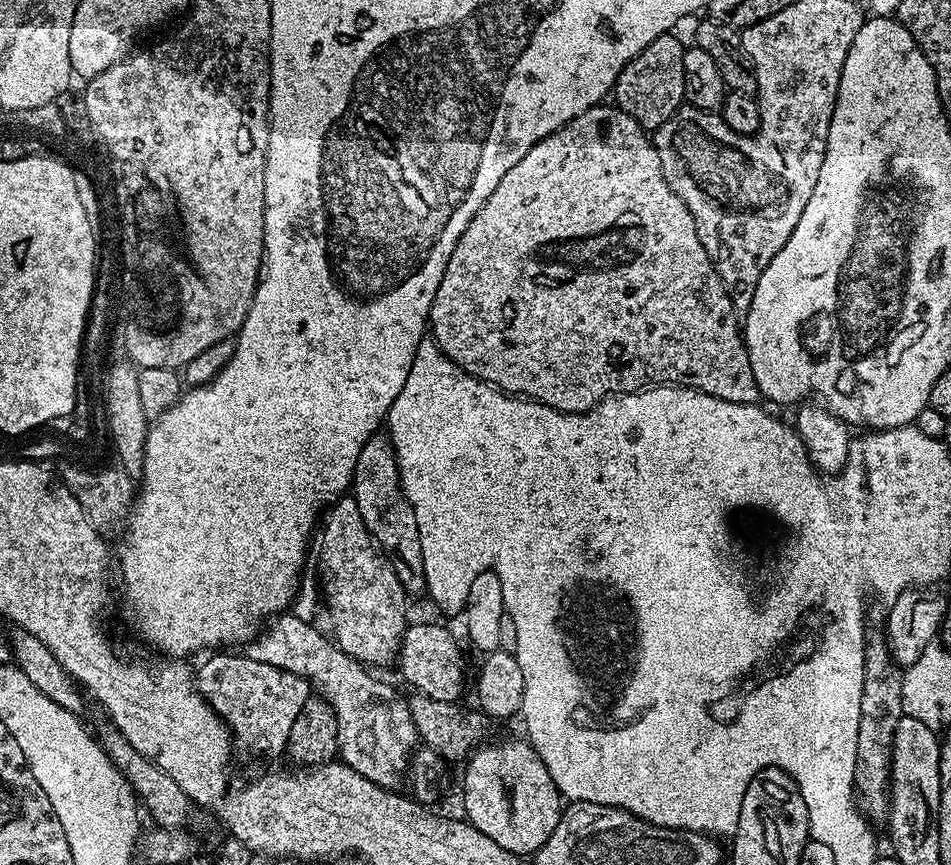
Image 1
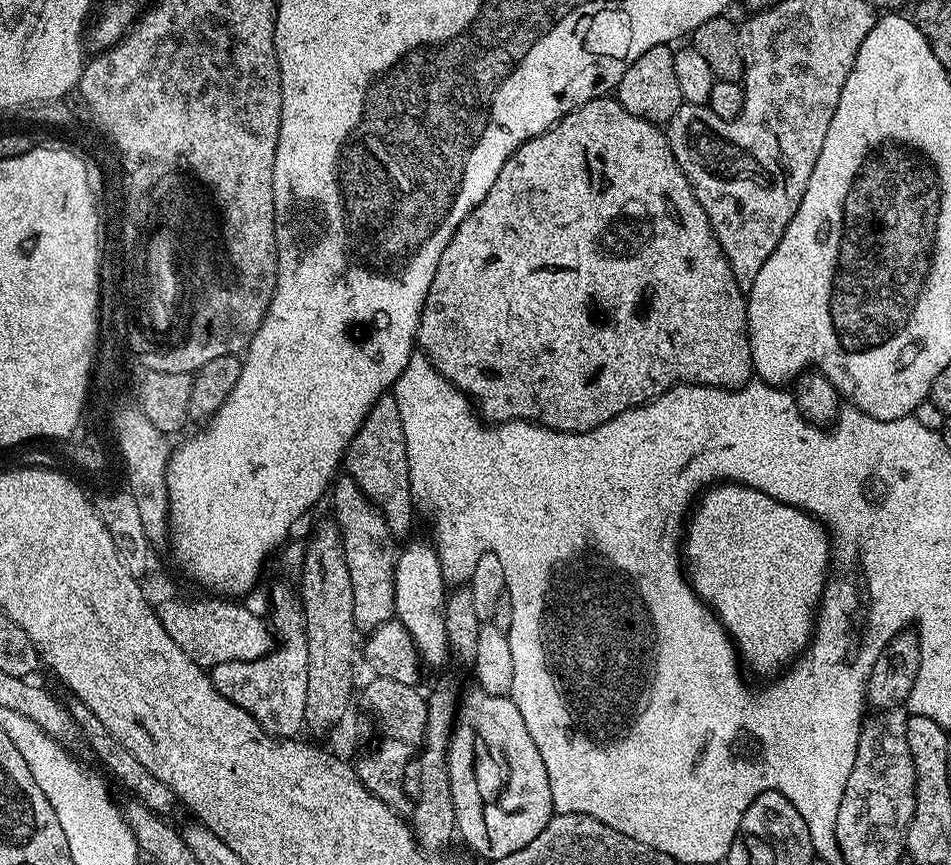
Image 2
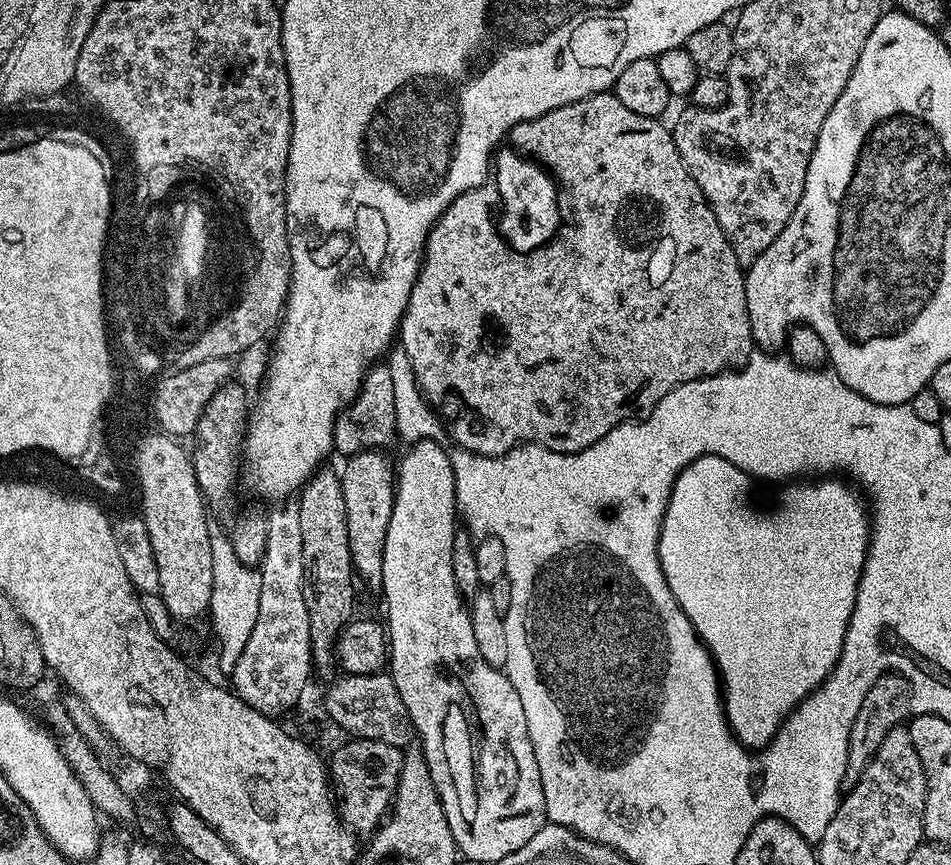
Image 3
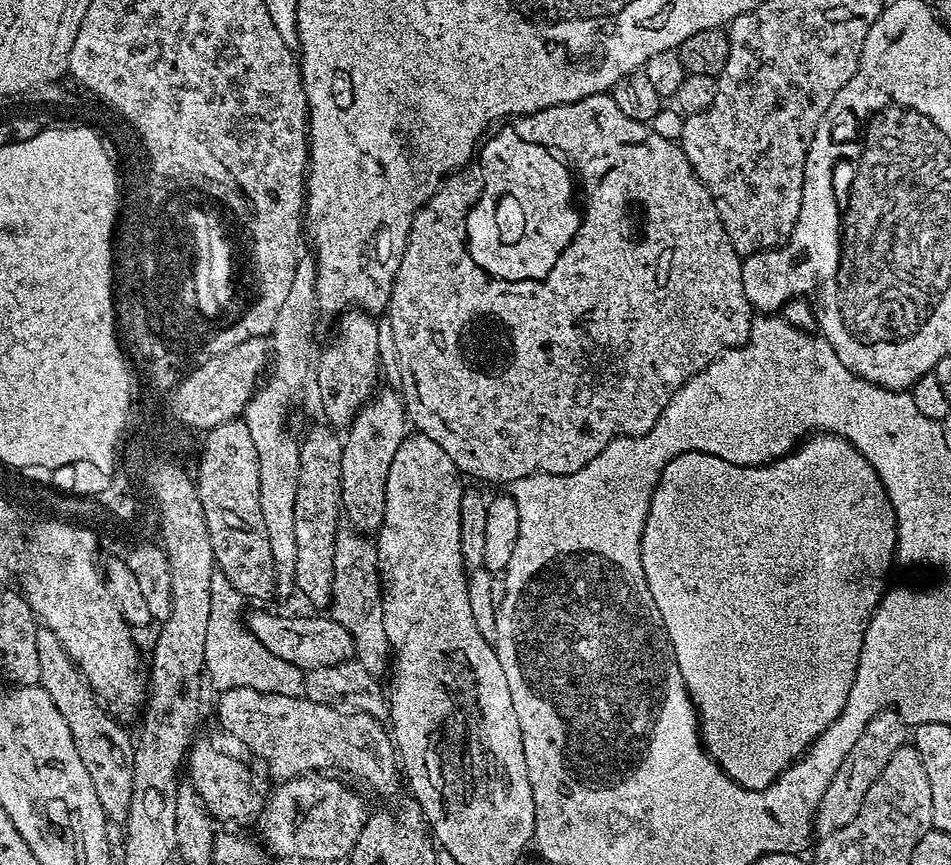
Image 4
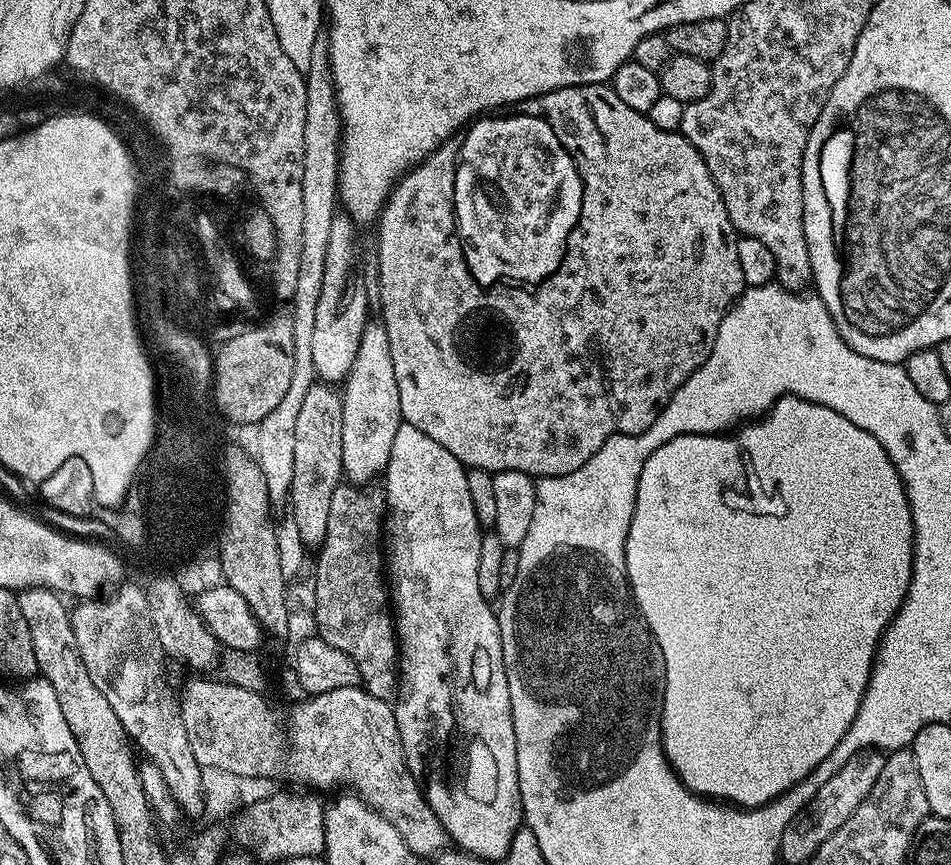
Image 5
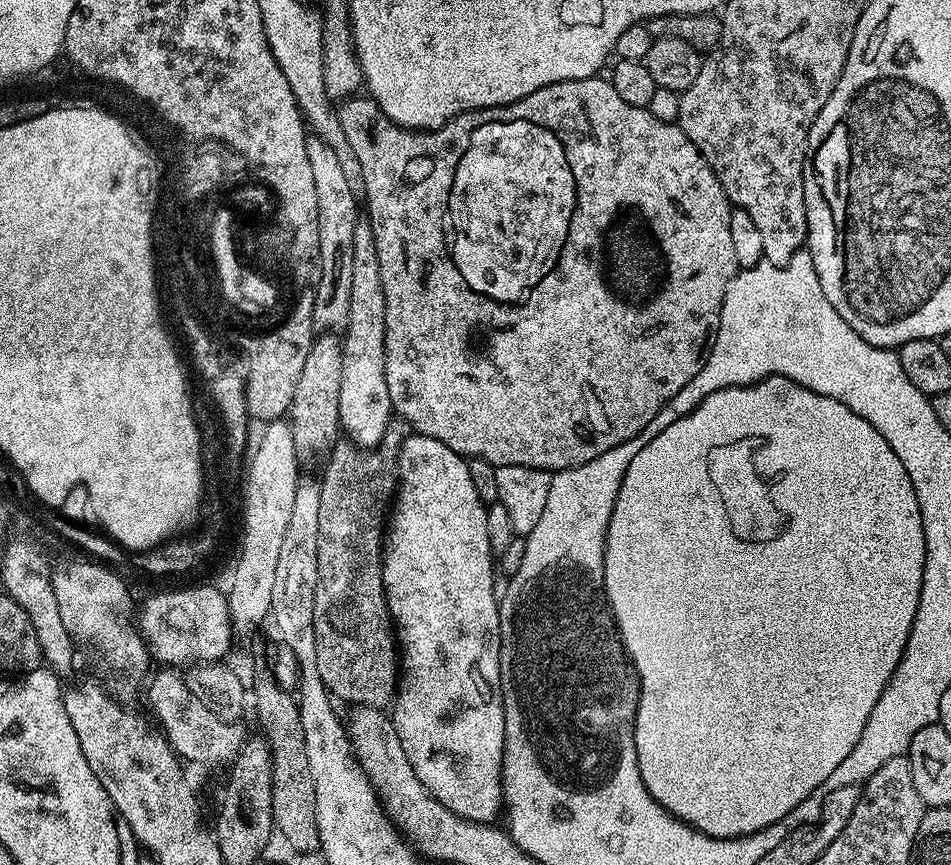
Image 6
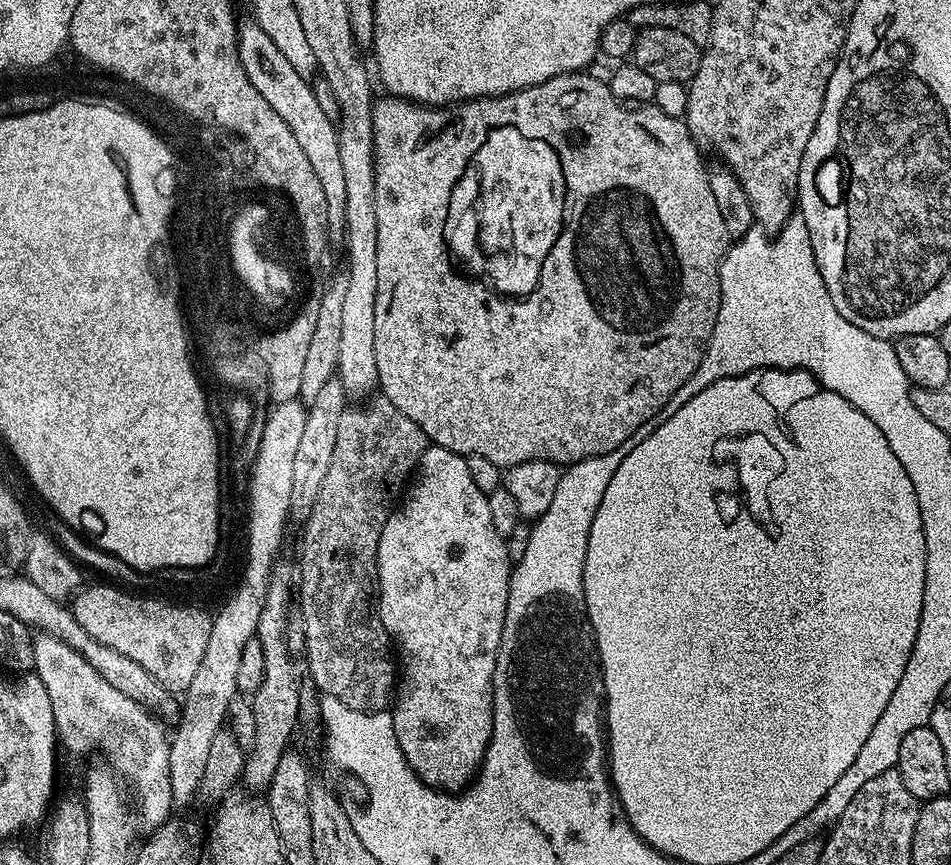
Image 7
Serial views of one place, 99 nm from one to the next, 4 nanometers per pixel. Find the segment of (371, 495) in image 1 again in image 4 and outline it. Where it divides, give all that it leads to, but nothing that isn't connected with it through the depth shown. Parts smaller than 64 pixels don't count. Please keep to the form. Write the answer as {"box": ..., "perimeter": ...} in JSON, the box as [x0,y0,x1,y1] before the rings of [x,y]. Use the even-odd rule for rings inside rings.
{"box":[314,310,382,430],"perimeter":[[[349,310],[339,317],[340,325],[332,336],[332,341],[319,352],[314,360],[314,380],[316,376],[316,388],[320,391],[320,408],[324,411],[323,419],[331,427],[337,430],[347,429],[355,418],[356,412],[363,404],[375,397],[378,391],[378,383],[382,373],[380,370],[380,354],[382,351],[382,339],[380,340],[380,328],[375,324],[373,317],[363,310]]]}

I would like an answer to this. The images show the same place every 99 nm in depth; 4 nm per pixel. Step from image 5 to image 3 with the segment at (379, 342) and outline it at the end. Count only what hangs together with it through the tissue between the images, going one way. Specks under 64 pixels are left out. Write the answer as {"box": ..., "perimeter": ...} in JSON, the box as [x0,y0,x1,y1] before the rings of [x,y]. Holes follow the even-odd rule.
{"box":[339,450,396,590],"perimeter":[[[380,450],[360,452],[347,457],[344,472],[339,473],[342,502],[346,502],[346,534],[350,542],[350,558],[355,575],[374,590],[382,589],[382,554],[386,550],[386,530],[396,497],[394,464]]]}

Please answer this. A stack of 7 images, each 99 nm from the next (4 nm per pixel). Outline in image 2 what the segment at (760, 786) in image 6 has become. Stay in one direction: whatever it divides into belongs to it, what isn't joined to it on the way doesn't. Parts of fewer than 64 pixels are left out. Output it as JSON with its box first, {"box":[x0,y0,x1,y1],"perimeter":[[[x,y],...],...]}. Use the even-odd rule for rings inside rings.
{"box":[682,482,830,678],"perimeter":[[[721,482],[707,489],[695,501],[694,507],[691,509],[686,521],[686,535],[682,540],[682,564],[686,569],[686,579],[692,585],[692,589],[696,591],[696,595],[716,613],[716,616],[720,619],[720,623],[728,631],[733,644],[736,645],[739,659],[747,667],[749,664],[758,675],[768,676],[764,678],[775,677],[781,670],[787,669],[792,661],[801,655],[804,649],[812,643],[814,633],[812,611],[819,606],[820,599],[824,596],[824,583],[827,582],[828,576],[830,580],[830,533],[815,516],[804,512],[800,508],[778,502],[774,498],[770,498],[770,494],[762,494],[758,490],[748,488],[744,484]]]}

